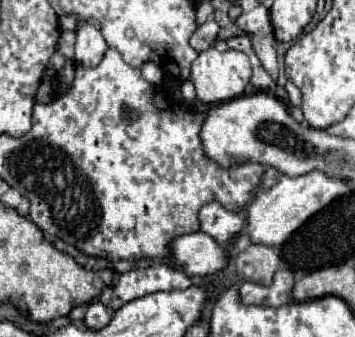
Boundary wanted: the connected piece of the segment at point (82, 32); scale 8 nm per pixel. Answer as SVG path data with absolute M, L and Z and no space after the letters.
M86 22L78 28L76 32L76 64L78 66L94 68L96 64L100 64L106 50L108 50L108 44L102 32L94 24Z

